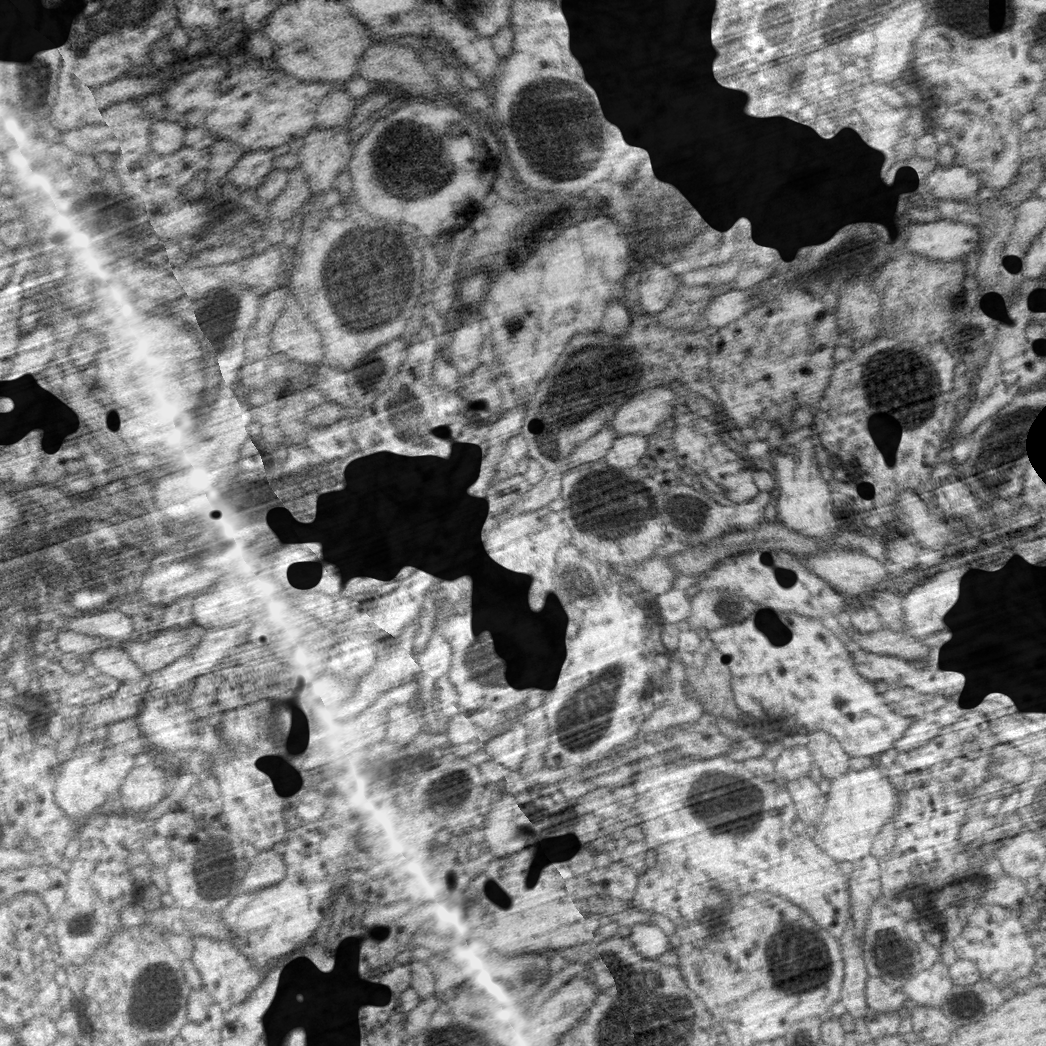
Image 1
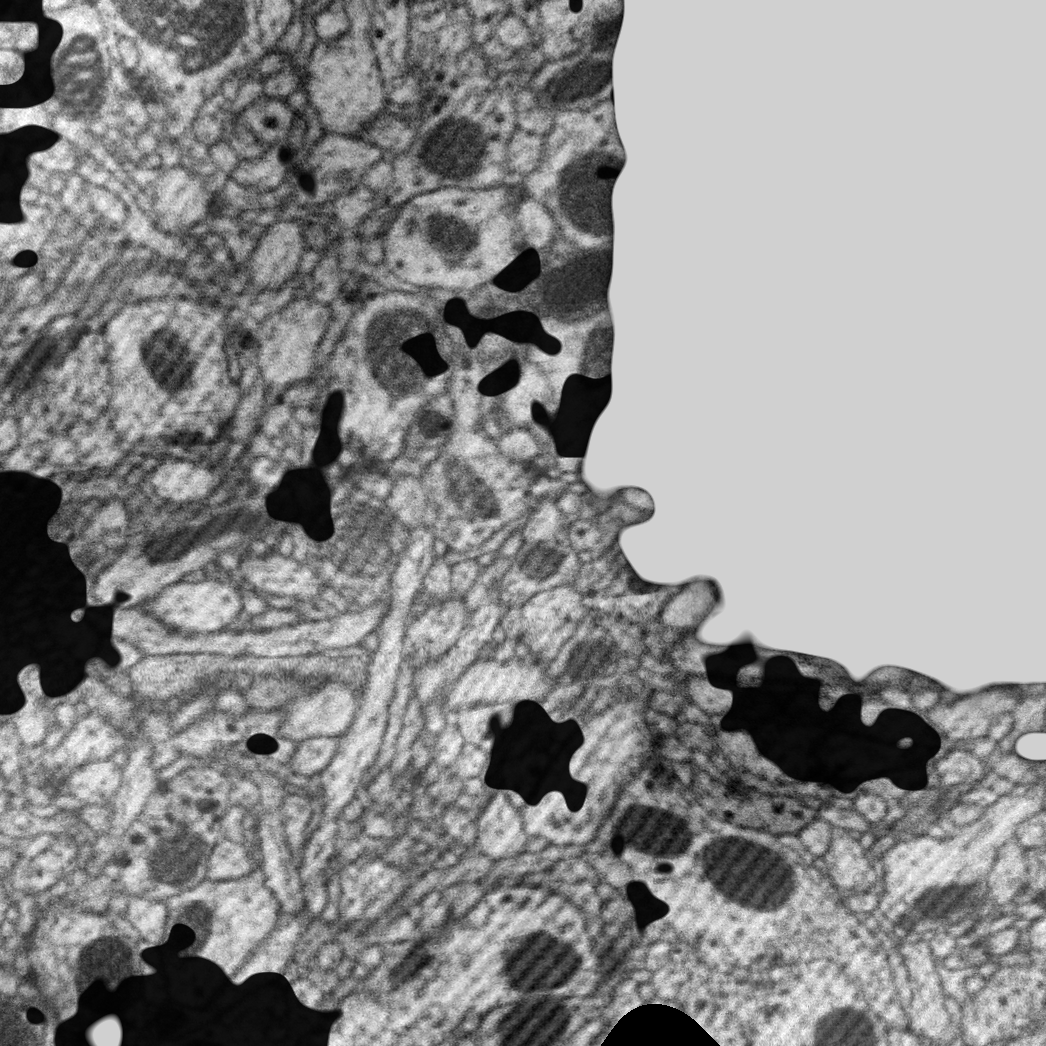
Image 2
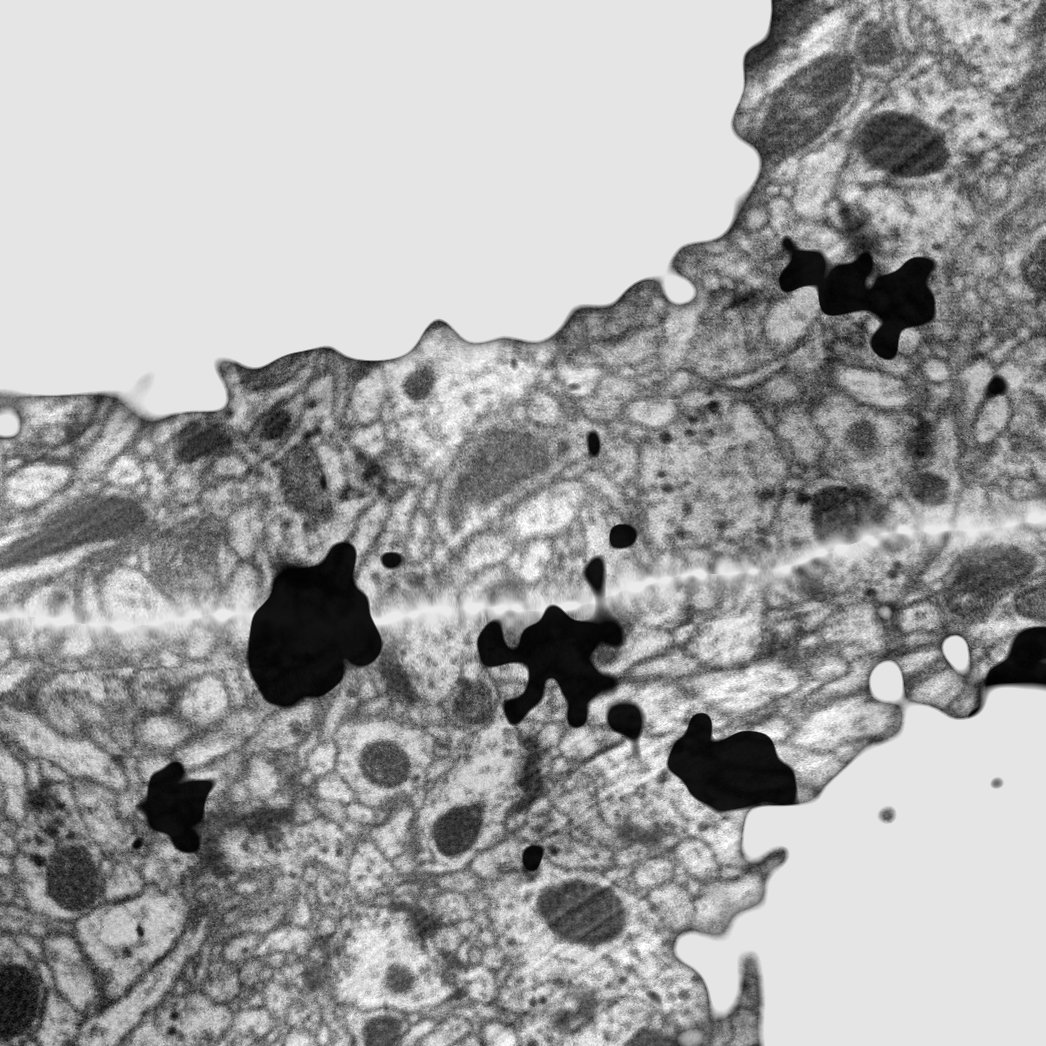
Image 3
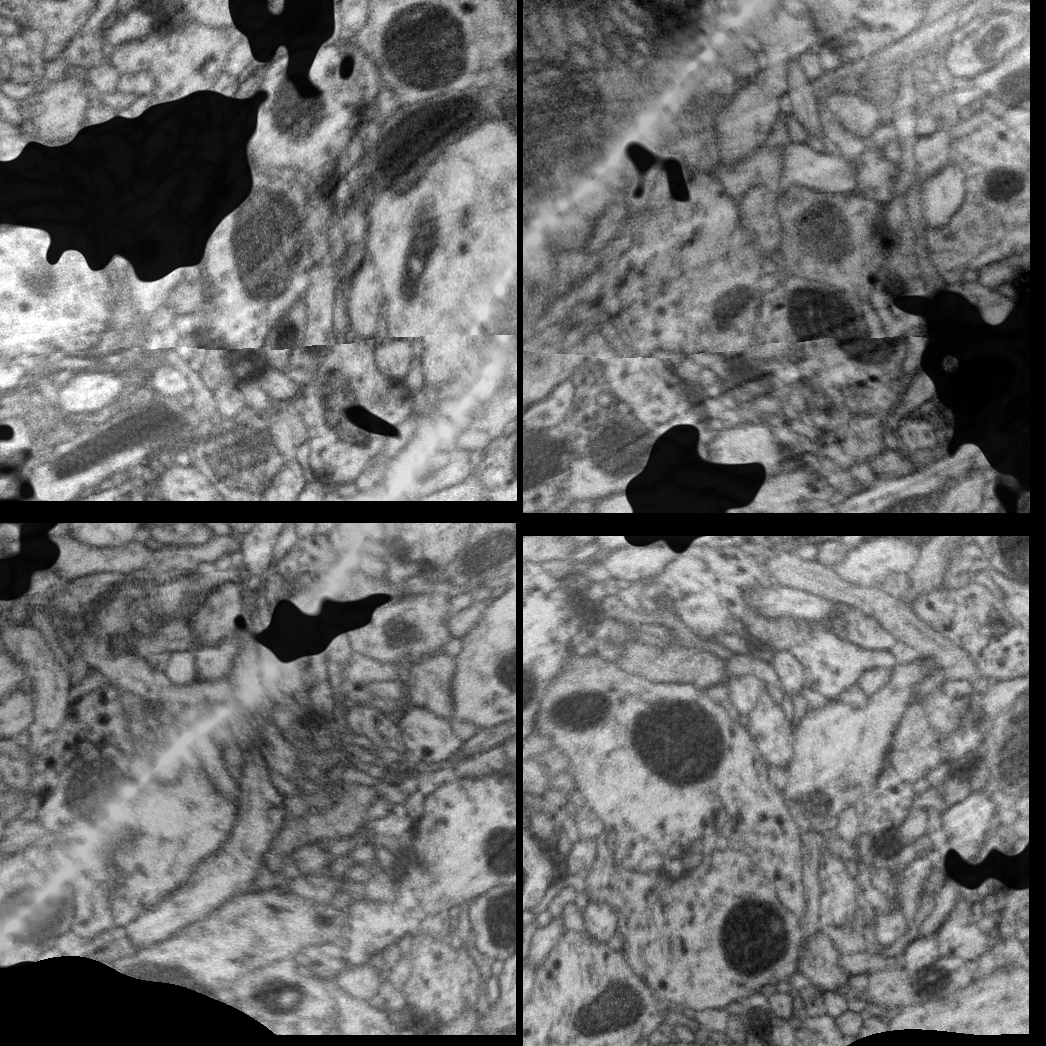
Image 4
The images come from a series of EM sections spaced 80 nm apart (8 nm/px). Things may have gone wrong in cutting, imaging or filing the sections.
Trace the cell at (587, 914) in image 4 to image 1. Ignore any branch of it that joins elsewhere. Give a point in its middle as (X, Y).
(649, 940)

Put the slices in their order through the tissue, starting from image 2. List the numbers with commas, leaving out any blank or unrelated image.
2, 4, 3, 1

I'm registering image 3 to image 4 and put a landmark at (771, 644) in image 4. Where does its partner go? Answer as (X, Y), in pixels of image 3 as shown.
(678, 828)

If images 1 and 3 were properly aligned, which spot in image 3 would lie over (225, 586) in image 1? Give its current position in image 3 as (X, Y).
(45, 585)

